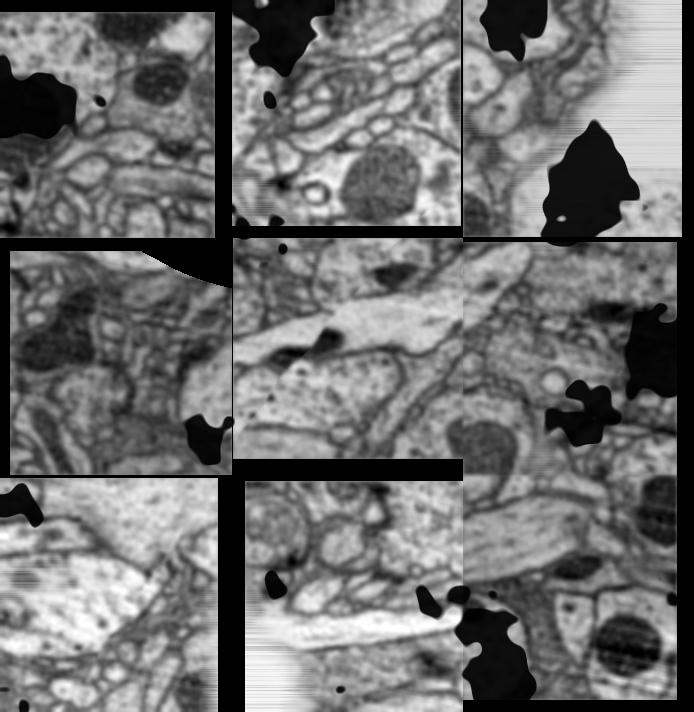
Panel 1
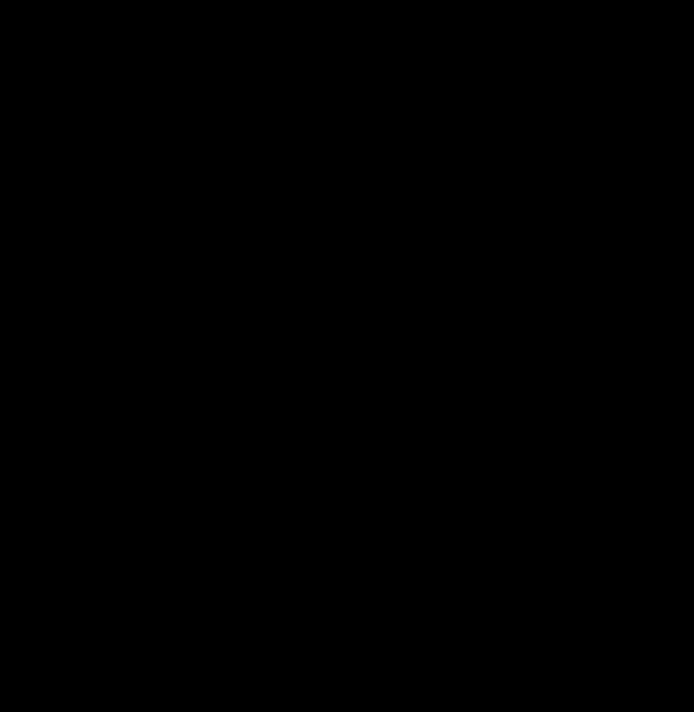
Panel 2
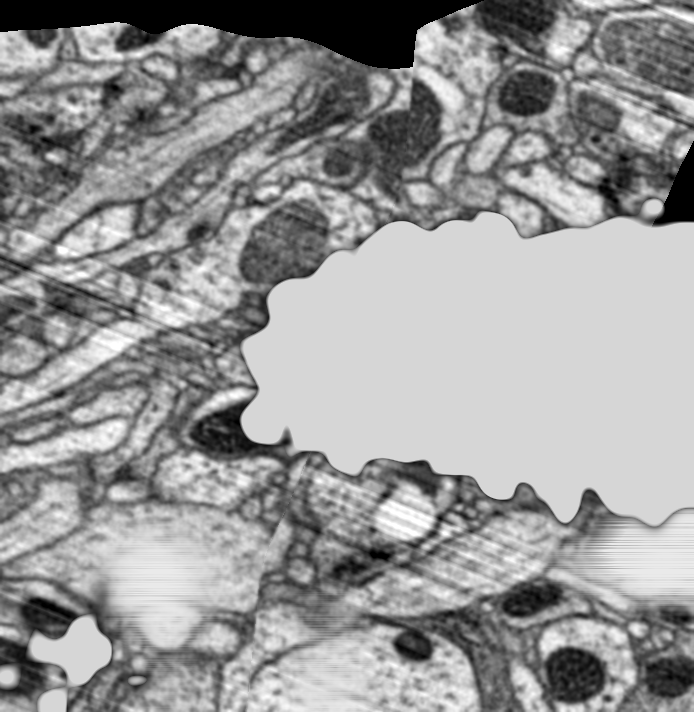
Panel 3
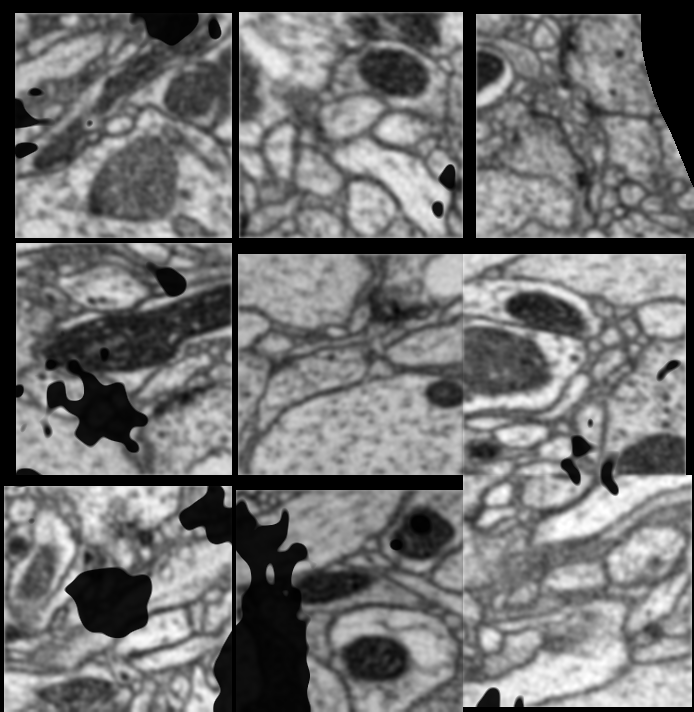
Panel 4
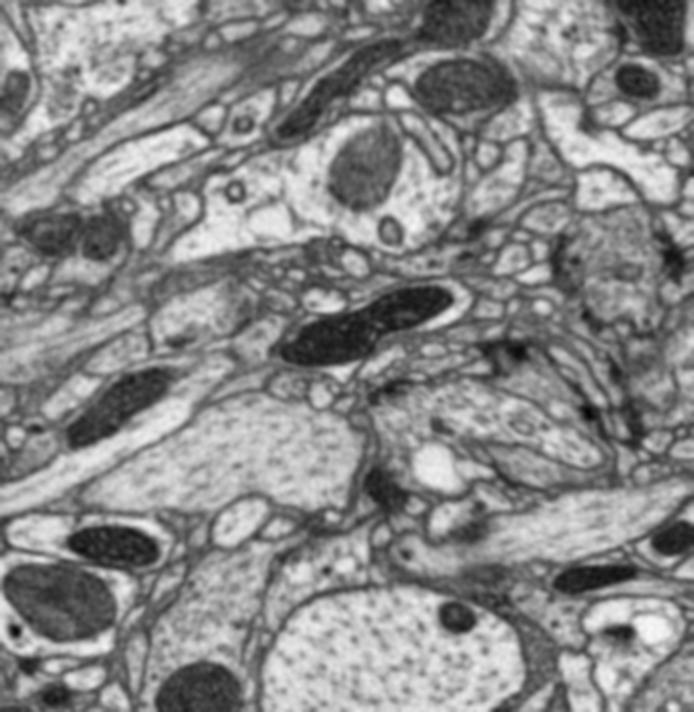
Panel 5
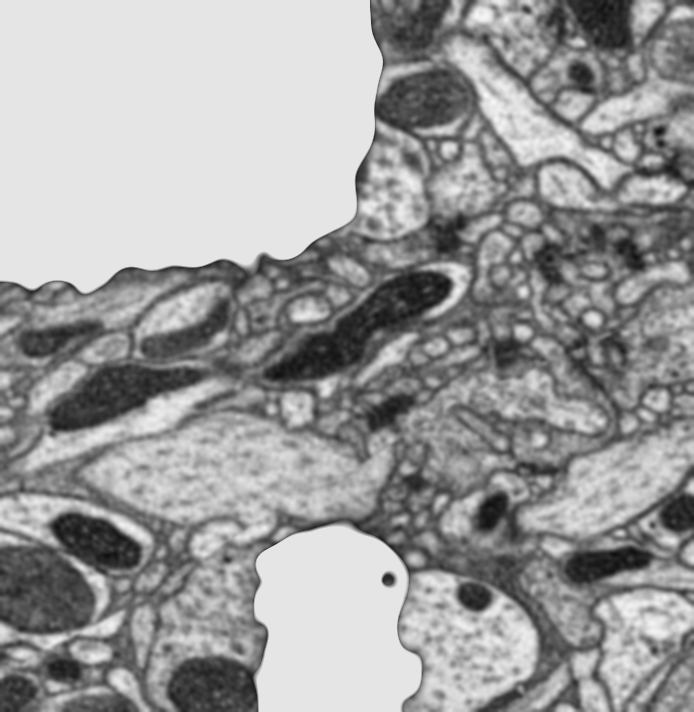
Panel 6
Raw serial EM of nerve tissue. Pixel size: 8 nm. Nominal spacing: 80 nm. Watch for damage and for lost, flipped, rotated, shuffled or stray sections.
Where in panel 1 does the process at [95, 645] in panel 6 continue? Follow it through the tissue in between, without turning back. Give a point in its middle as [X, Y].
[65, 689]

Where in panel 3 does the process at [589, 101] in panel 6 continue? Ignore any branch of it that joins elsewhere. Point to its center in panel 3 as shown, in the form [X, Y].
[482, 155]

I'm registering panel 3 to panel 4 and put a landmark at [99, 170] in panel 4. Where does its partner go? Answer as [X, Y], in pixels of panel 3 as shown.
[246, 236]

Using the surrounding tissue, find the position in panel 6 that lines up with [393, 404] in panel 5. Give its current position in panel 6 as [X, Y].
[390, 426]

